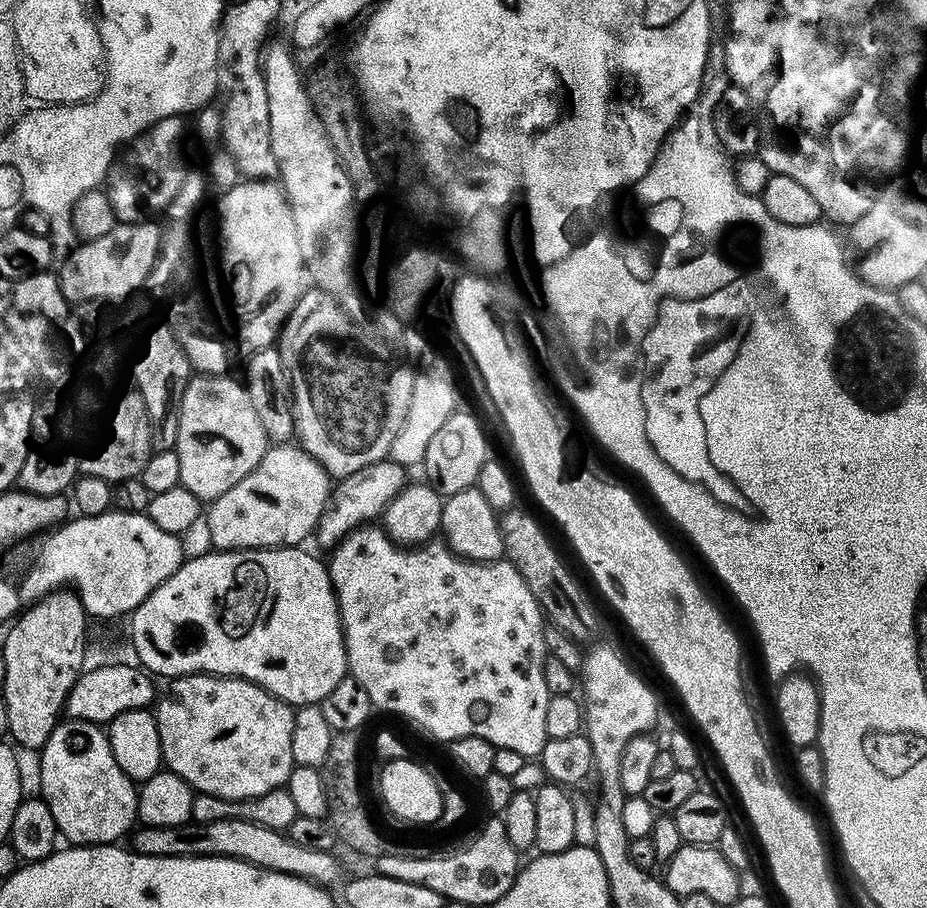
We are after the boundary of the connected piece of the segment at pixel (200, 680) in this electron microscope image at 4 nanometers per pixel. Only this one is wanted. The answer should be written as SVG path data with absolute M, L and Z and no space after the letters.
M189 674L177 676L171 681L168 693L161 695L154 704L154 715L160 745L164 755L164 764L167 771L178 774L197 793L205 796L217 796L223 800L257 800L265 796L270 790L282 788L287 785L288 776L293 770L292 755L290 754L290 738L294 734L294 708L293 705L284 703L277 696L271 696L265 688L259 688L254 682L243 680L240 676L214 676L211 674Z

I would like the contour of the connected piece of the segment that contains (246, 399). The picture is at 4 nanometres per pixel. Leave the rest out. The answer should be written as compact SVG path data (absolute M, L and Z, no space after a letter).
M196 374L191 377L188 385L185 388L185 392L182 394L178 401L178 407L180 410L175 413L177 420L177 438L174 451L178 458L178 470L180 471L180 478L183 487L189 488L196 497L202 502L211 502L217 500L228 489L229 484L233 484L238 478L238 474L243 474L254 470L254 466L258 466L258 462L263 458L265 449L269 447L270 441L265 436L262 430L262 424L258 422L258 416L254 414L254 402L250 402L250 394L248 393L247 387L243 383L240 384L236 380L231 380L233 377L228 374Z

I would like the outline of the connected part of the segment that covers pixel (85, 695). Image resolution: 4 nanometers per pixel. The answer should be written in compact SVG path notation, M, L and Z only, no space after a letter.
M113 662L98 669L82 671L69 690L67 715L73 720L89 720L92 724L106 726L111 720L118 718L118 714L126 714L139 708L151 709L158 696L158 691L152 685L153 677L143 667L132 664Z

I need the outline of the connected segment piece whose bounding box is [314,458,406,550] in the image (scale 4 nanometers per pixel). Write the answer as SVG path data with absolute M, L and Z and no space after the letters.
M385 458L377 464L362 466L362 470L354 470L354 474L339 477L335 481L320 517L316 522L314 540L317 540L325 550L331 550L356 528L367 525L381 515L389 502L406 486L404 480L406 468L402 464Z

